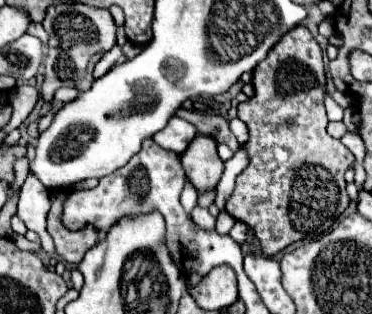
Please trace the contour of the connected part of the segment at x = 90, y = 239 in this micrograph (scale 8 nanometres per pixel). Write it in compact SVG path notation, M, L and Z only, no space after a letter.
M63 191L51 193L51 201L53 201L53 207L51 207L49 217L47 217L47 231L55 241L57 255L67 263L77 265L77 263L81 263L87 249L91 245L97 245L99 235L93 227L85 227L77 233L69 233L61 225L61 209L63 209L63 201L65 201L65 193Z

